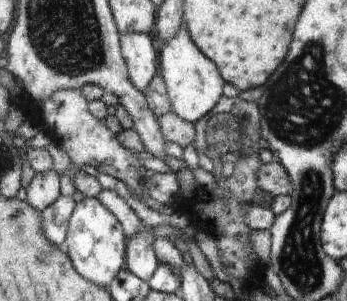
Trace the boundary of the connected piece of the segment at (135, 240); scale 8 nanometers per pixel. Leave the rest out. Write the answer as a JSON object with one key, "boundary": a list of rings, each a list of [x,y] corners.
{"boundary":[[[144,223],[143,234],[133,236],[128,242],[128,268],[133,276],[137,276],[145,282],[153,276],[153,272],[160,264],[156,258],[153,242],[156,241],[153,227]]]}

